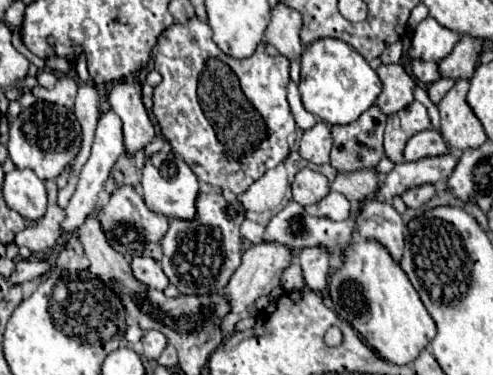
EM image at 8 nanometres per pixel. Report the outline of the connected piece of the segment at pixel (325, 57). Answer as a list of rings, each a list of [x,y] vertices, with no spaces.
[[[322,38],[308,46],[302,54],[302,72],[300,72],[300,96],[308,112],[318,120],[332,126],[346,126],[360,118],[378,98],[382,82],[378,74],[368,66],[368,62],[352,50],[346,42],[334,38]]]

